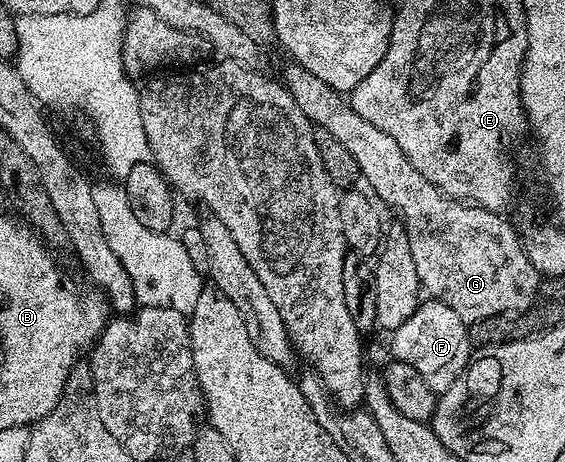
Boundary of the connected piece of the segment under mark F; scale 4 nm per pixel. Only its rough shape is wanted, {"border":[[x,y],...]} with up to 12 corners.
{"border":[[434,298],[390,337],[433,391],[473,359],[468,325]]}

